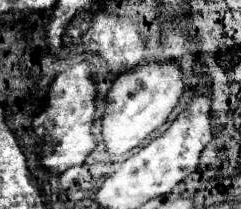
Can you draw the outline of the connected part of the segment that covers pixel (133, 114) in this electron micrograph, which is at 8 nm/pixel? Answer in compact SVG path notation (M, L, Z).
M145 64L141 70L131 70L117 76L107 92L107 110L101 116L101 134L109 158L135 150L151 132L163 126L171 110L177 106L183 90L185 84L177 64Z

